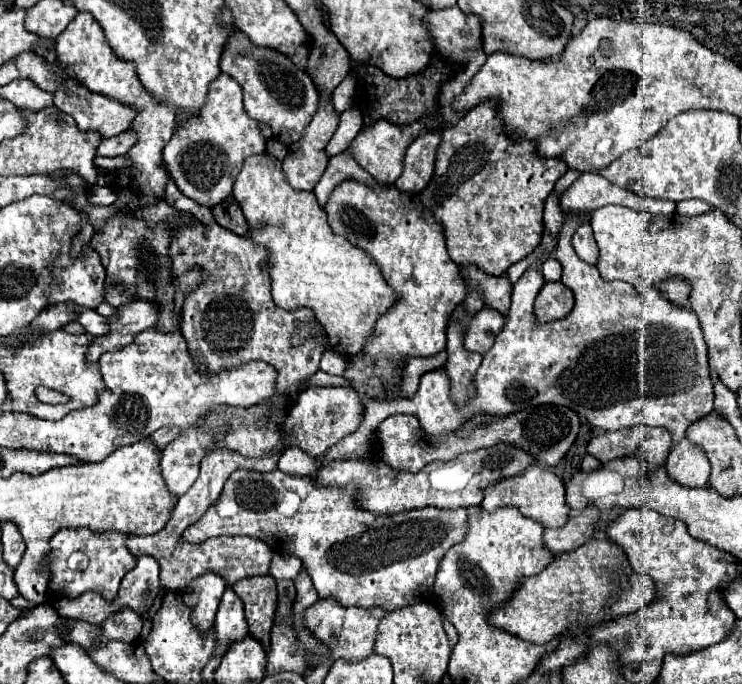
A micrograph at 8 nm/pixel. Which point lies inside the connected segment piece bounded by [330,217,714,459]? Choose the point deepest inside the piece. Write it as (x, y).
(623, 357)

